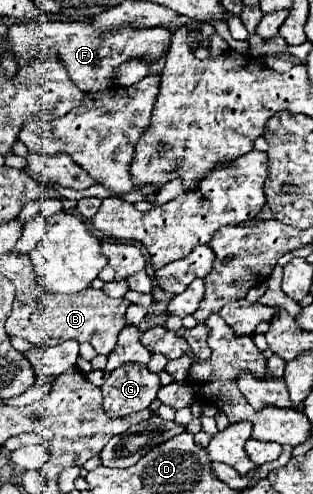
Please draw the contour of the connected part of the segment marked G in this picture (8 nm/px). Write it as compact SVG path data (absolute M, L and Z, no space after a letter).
M125 364L121 368L117 368L115 372L111 372L105 380L105 384L101 386L103 392L103 408L111 418L123 418L129 414L135 414L139 410L149 408L149 404L155 400L157 392L159 392L161 384L159 384L159 376L151 374L143 364Z

